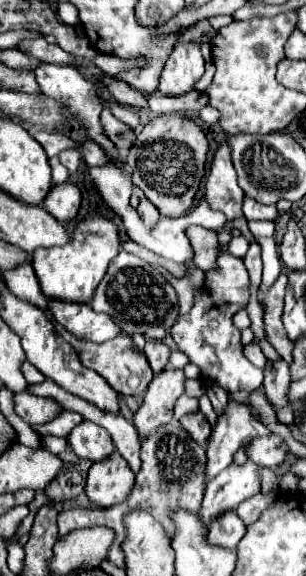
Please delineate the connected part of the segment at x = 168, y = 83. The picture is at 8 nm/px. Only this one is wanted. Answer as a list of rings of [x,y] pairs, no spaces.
[[[177,43],[161,71],[157,89],[165,95],[189,93],[203,75],[203,67],[205,61],[197,43]]]

